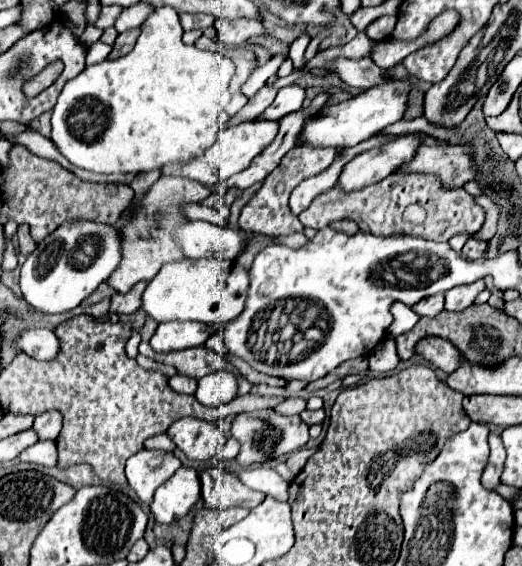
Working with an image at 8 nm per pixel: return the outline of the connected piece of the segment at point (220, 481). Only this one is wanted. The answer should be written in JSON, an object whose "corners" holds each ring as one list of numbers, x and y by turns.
{"corners":[[218,467,200,473,202,499,210,509,228,509,228,507,256,507,262,503,264,493,252,491,238,481,236,475,222,471]]}

